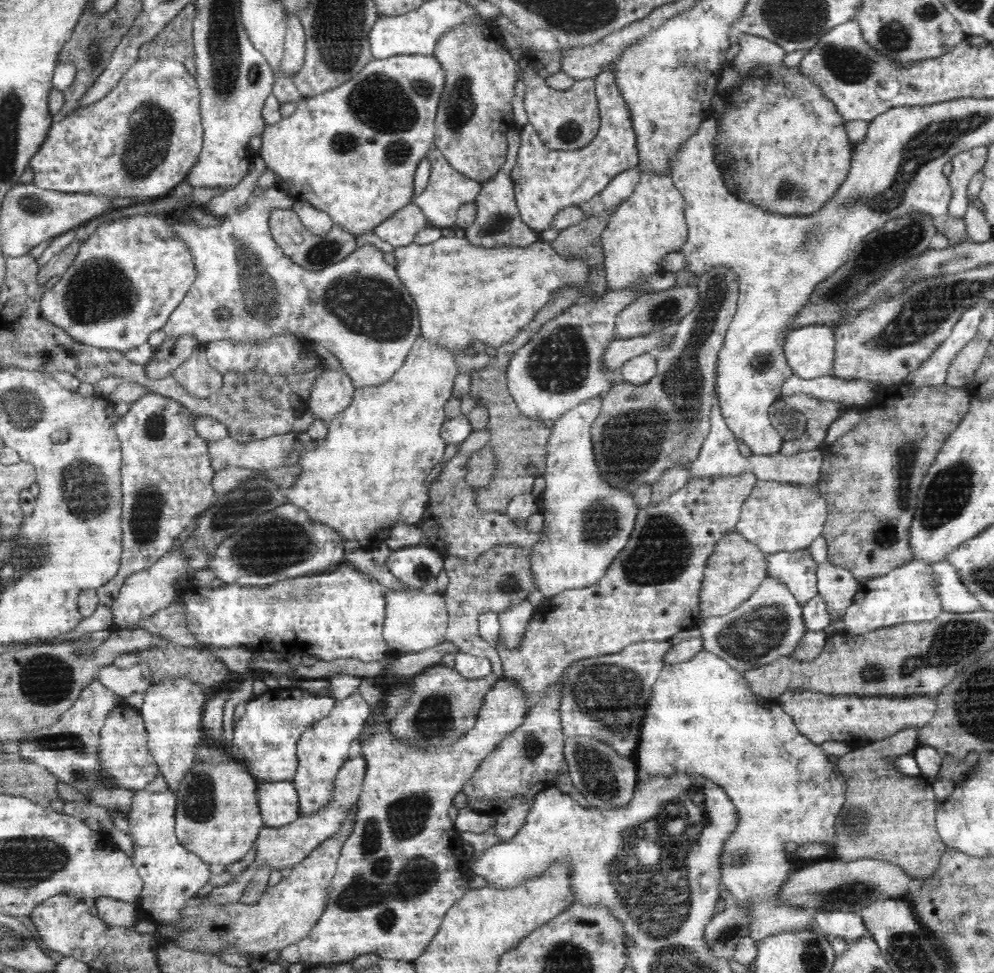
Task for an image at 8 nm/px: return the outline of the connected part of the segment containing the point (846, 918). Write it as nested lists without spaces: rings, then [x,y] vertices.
[[[816,910],[813,914],[818,924],[816,930],[829,940],[843,938],[844,942],[852,946],[869,932],[859,913],[848,913],[843,910],[826,910],[826,912]]]

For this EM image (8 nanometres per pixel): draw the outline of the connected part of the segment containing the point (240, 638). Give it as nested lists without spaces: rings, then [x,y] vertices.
[[[342,562],[339,565],[332,568],[330,573],[317,573],[299,576],[296,578],[289,578],[281,580],[280,582],[269,584],[264,587],[257,586],[242,586],[238,583],[224,583],[216,588],[209,588],[204,586],[198,586],[194,584],[188,584],[179,590],[179,599],[185,606],[185,621],[188,630],[196,637],[196,640],[201,644],[212,647],[224,647],[232,648],[236,646],[247,646],[251,651],[273,651],[284,652],[286,655],[288,652],[316,655],[320,660],[326,662],[332,662],[332,660],[340,660],[340,658],[352,658],[360,659],[364,662],[374,662],[386,659],[390,654],[393,654],[392,650],[389,650],[388,643],[383,637],[384,618],[386,618],[386,590],[388,586],[382,586],[381,583],[372,578],[369,574],[360,572],[356,567]]]

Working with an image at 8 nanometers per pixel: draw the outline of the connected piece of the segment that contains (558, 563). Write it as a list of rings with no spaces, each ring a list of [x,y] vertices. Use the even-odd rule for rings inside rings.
[[[601,396],[570,408],[554,421],[548,440],[544,472],[545,490],[538,496],[545,533],[531,549],[533,583],[547,599],[559,592],[597,583],[635,529],[638,507],[632,491],[616,489],[604,481],[592,450],[592,424],[600,414]]]

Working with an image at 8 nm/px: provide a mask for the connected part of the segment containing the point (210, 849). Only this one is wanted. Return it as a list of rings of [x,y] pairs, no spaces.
[[[215,751],[212,757],[195,762],[178,785],[175,816],[178,842],[209,865],[238,862],[264,827],[257,799],[258,785],[244,764],[226,753]]]

